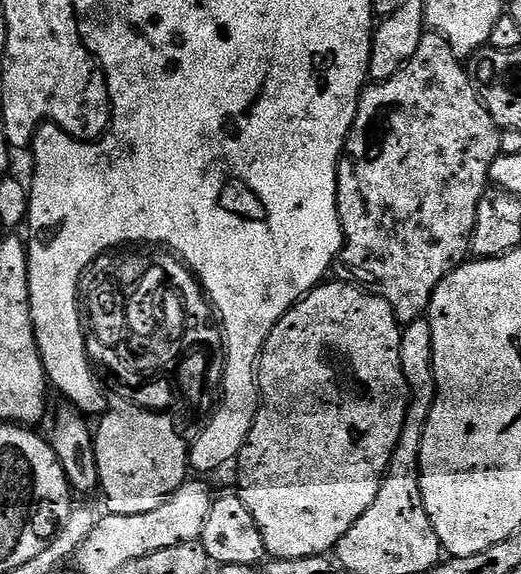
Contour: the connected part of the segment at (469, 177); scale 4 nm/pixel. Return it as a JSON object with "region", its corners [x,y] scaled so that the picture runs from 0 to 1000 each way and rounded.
{"region":[[[820,56],[806,70],[806,84],[798,84],[791,101],[783,105],[756,132],[735,143],[704,148],[687,178],[687,193],[679,204],[679,221],[664,240],[664,260],[649,284],[649,375],[656,392],[655,462],[679,470],[678,490],[714,512],[726,512],[756,540],[766,563],[797,561],[823,542],[825,519],[833,503],[852,490],[856,481],[875,465],[896,455],[904,441],[902,420],[914,397],[914,362],[921,362],[921,348],[933,340],[940,317],[940,287],[965,267],[965,228],[933,186],[919,152],[906,134],[904,124],[891,117],[889,103],[877,101],[852,61]]]}

